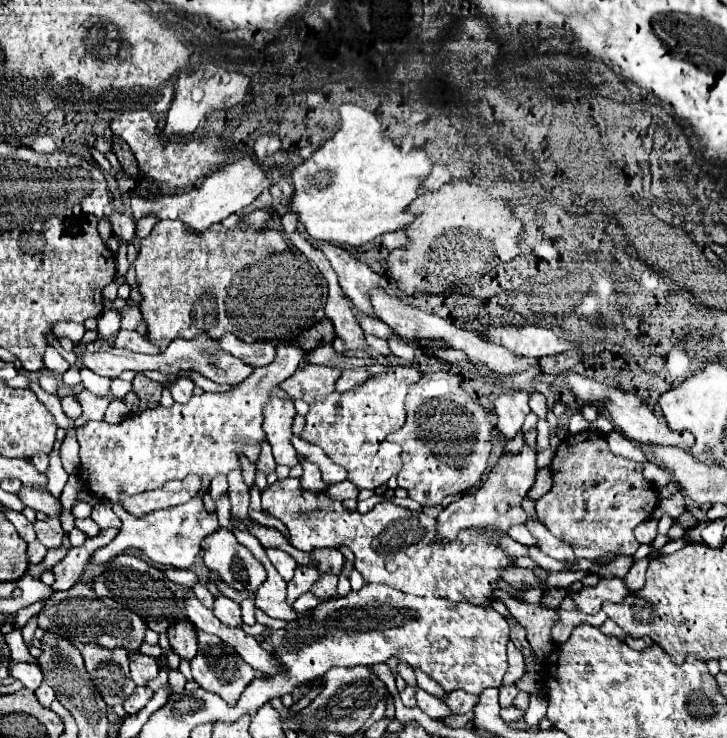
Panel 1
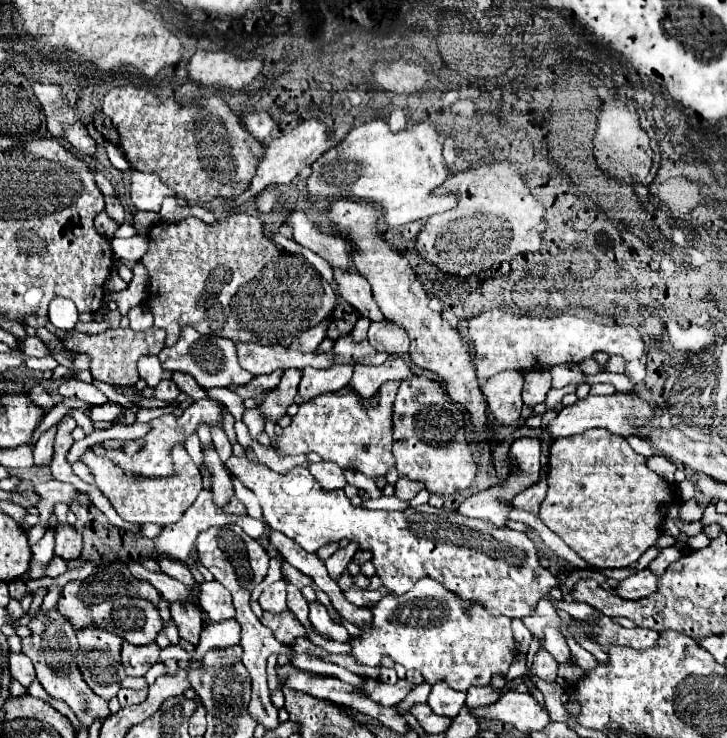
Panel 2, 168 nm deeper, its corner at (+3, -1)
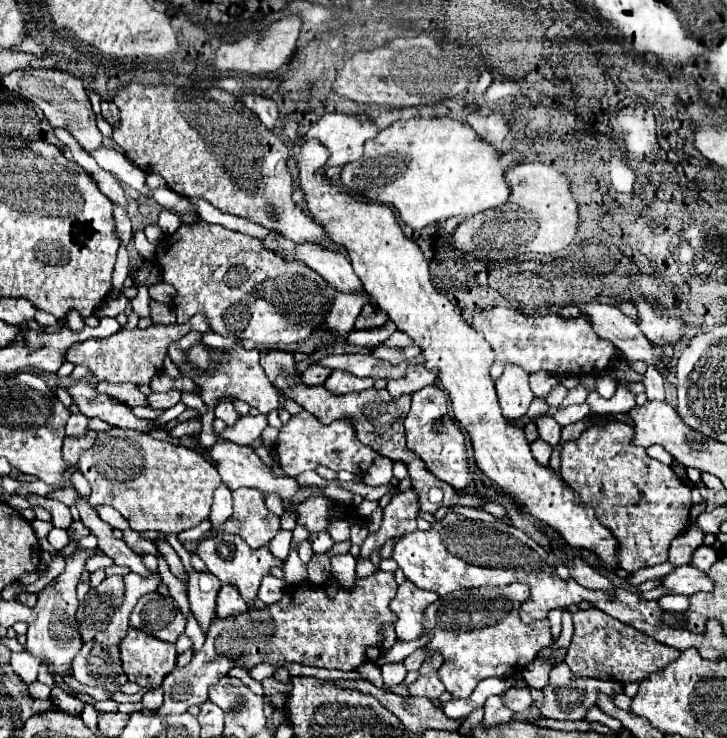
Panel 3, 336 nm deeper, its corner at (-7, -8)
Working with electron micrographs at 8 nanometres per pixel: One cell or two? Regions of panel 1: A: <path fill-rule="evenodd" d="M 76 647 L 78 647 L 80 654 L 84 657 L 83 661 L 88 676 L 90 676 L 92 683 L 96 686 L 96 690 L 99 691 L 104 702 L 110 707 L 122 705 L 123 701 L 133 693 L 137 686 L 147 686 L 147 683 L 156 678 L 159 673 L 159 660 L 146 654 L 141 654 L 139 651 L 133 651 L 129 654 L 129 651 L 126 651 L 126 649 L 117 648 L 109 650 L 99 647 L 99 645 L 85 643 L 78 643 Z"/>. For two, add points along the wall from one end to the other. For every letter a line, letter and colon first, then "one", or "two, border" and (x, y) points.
A: two, border (129, 654), (128, 673), (137, 685)

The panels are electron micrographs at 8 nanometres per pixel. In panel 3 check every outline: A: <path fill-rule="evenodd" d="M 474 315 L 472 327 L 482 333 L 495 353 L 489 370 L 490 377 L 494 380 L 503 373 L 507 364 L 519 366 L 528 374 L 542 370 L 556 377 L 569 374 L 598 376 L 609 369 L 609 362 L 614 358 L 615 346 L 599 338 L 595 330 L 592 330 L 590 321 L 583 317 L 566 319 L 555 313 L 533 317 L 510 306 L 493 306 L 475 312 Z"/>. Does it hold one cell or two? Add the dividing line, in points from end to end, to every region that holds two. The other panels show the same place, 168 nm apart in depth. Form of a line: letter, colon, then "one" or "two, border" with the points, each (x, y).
A: one

